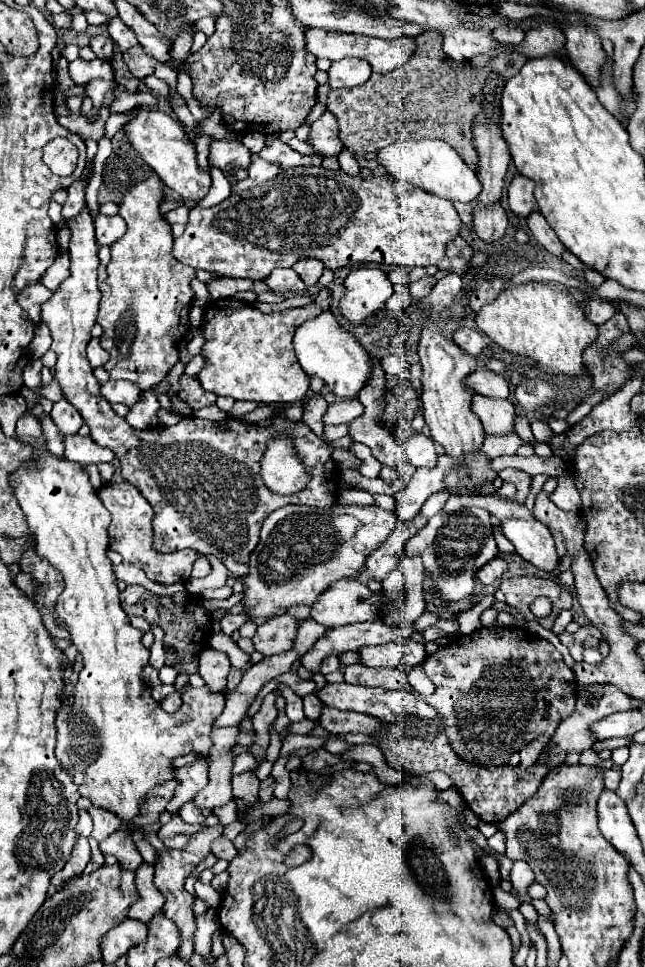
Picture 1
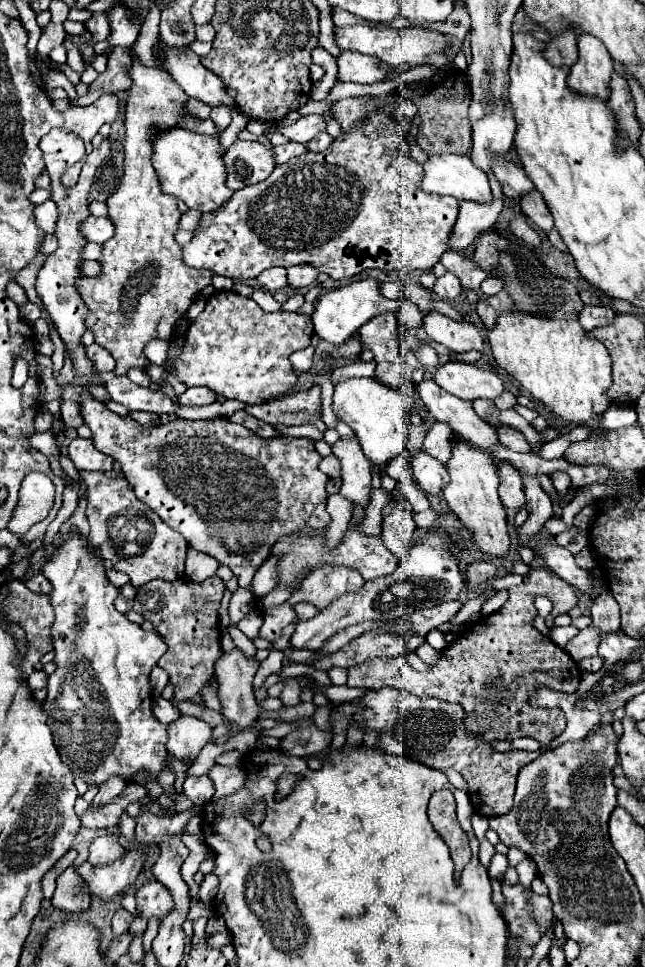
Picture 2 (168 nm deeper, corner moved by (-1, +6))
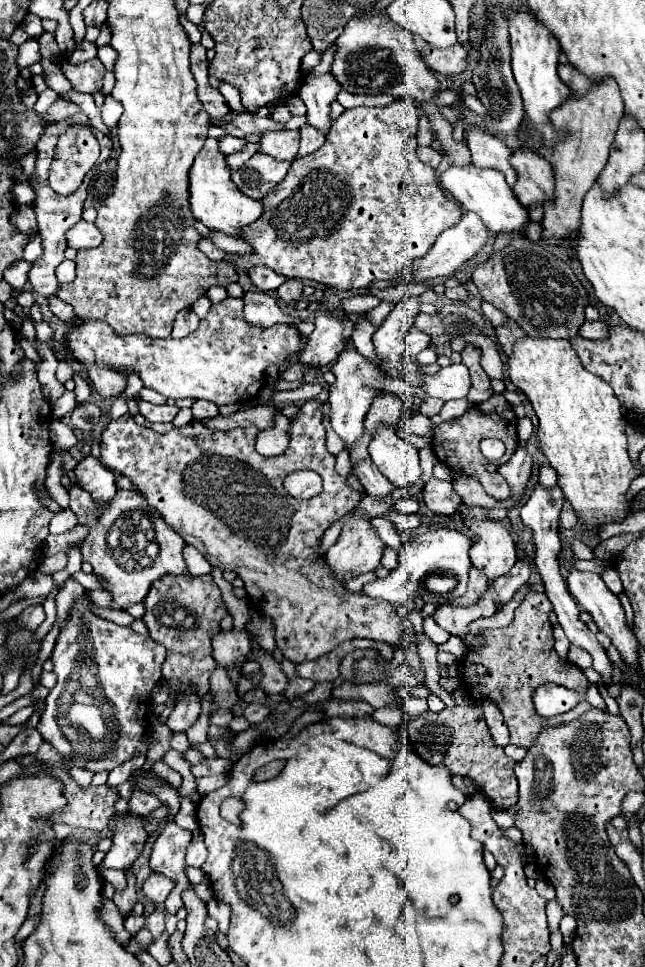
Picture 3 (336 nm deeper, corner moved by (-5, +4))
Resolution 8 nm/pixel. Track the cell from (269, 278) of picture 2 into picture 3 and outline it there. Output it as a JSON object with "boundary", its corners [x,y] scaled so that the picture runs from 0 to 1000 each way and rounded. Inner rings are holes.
{"boundary":[[[397,274],[397,276],[384,278],[381,282],[384,282],[391,295],[394,295],[400,301],[409,301],[409,303],[428,301],[428,299],[443,291],[440,284],[428,284],[428,280],[422,280],[422,278],[409,276],[409,274],[403,274],[403,276]]]}

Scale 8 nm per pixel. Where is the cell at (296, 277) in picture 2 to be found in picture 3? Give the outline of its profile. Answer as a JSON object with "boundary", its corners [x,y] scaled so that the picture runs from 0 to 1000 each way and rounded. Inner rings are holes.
{"boundary":[[[447,289],[434,295],[434,299],[428,303],[440,313],[459,313],[468,307],[468,299],[471,299],[471,295],[462,289]]]}

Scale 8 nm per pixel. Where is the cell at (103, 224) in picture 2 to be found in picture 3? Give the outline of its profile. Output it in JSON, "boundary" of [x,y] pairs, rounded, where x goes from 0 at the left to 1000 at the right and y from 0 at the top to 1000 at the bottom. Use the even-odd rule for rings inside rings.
{"boundary":[[[121,229],[102,241],[102,245],[105,245],[105,255],[112,257],[140,257],[158,251],[158,241],[149,237],[146,231],[136,231],[136,229]]]}

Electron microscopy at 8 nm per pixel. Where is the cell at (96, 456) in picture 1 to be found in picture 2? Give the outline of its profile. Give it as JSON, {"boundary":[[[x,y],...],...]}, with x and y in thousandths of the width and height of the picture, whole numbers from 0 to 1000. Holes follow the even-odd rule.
{"boundary":[[[118,452],[105,460],[105,473],[124,487],[171,487],[177,481],[177,475],[171,471],[149,466],[143,454],[127,452]]]}

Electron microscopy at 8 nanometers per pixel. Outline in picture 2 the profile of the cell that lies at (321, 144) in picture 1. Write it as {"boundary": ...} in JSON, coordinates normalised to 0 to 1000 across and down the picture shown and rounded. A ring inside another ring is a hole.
{"boundary":[[[474,119],[474,121],[465,121],[456,129],[434,131],[434,138],[459,148],[478,148],[502,133],[505,133],[502,119]]]}

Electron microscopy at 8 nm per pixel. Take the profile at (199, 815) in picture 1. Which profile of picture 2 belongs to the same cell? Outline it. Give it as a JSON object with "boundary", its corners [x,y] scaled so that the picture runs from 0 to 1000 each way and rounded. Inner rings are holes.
{"boundary":[[[322,801],[313,804],[288,804],[285,808],[285,822],[307,835],[316,835],[329,822],[332,822],[332,812]]]}

